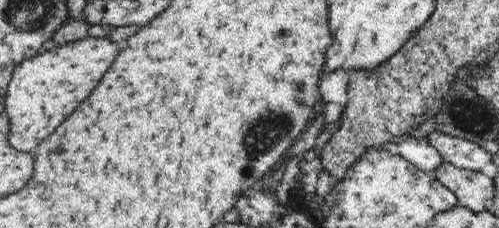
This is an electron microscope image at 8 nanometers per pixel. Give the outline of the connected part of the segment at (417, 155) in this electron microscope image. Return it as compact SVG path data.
M409 138L398 143L399 154L410 161L416 168L432 174L444 161L438 149L427 139Z

